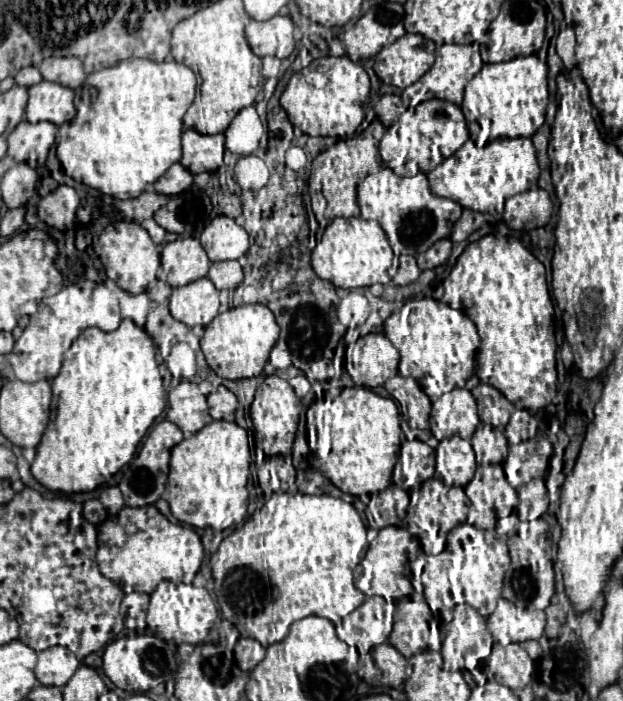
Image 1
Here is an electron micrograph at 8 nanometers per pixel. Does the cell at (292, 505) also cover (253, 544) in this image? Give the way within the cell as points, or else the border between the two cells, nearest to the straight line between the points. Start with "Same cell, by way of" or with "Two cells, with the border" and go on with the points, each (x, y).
Same cell, by way of (289, 528), (265, 549), (252, 549)

